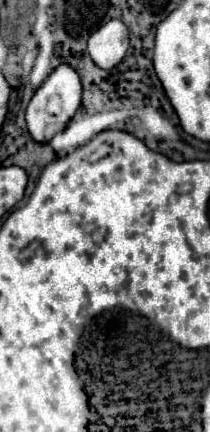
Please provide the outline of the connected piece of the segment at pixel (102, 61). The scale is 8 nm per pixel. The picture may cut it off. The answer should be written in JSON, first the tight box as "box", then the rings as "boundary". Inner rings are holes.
{"box":[89,19,129,69],"boundary":[[[119,19],[101,25],[89,37],[89,55],[101,69],[113,69],[129,49],[129,31]]]}

